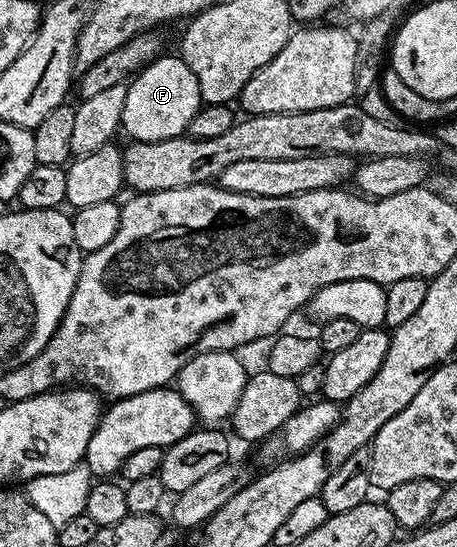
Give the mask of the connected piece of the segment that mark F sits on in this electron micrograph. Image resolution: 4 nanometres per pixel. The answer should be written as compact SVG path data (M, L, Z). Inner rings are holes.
M161 54L159 59L137 71L128 83L126 105L122 105L120 125L123 134L129 135L129 140L141 143L181 138L189 130L193 117L199 113L202 100L198 77L190 73L183 59L172 55Z

